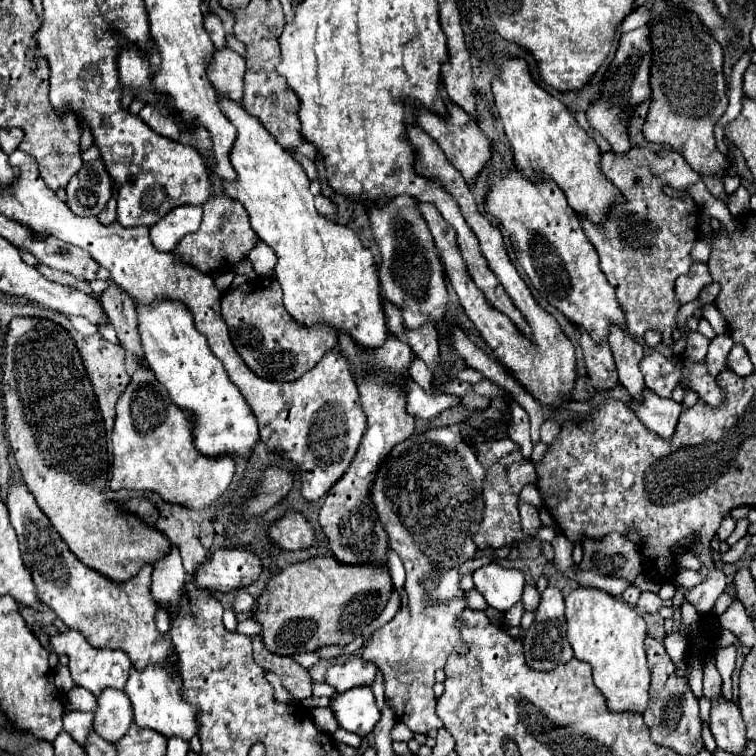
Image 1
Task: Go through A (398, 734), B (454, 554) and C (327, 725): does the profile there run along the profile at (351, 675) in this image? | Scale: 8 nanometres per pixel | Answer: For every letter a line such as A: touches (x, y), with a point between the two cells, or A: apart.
A: apart
B: touches (369, 661)
C: apart

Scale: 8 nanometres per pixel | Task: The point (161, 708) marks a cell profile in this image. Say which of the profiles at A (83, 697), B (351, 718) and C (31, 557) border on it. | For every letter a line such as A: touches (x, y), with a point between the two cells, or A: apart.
A: apart
B: apart
C: touches (152, 664)

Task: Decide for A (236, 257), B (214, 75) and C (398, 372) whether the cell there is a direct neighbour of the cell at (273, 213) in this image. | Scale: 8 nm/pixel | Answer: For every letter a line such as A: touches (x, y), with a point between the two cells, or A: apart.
A: touches (246, 212)
B: touches (228, 97)
C: touches (360, 344)

